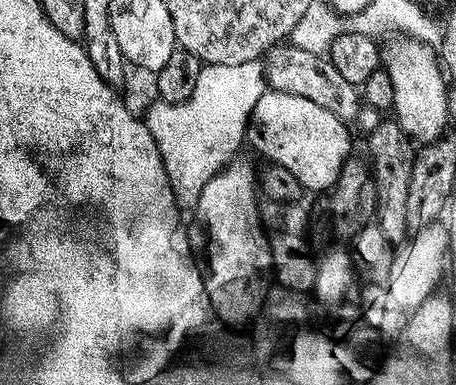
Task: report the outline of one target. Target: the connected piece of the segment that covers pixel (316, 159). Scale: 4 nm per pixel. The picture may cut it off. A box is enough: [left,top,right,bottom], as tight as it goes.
[245,90,352,189]

